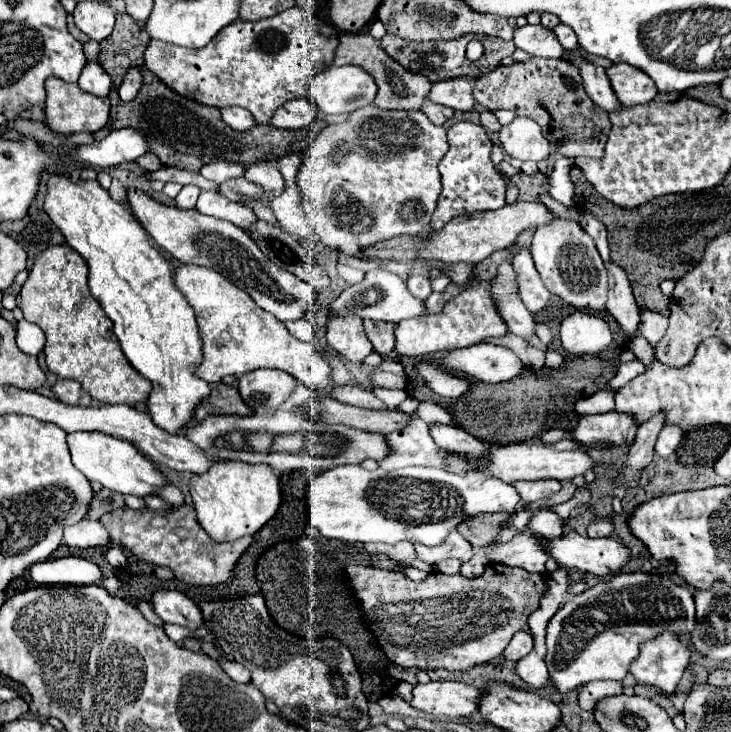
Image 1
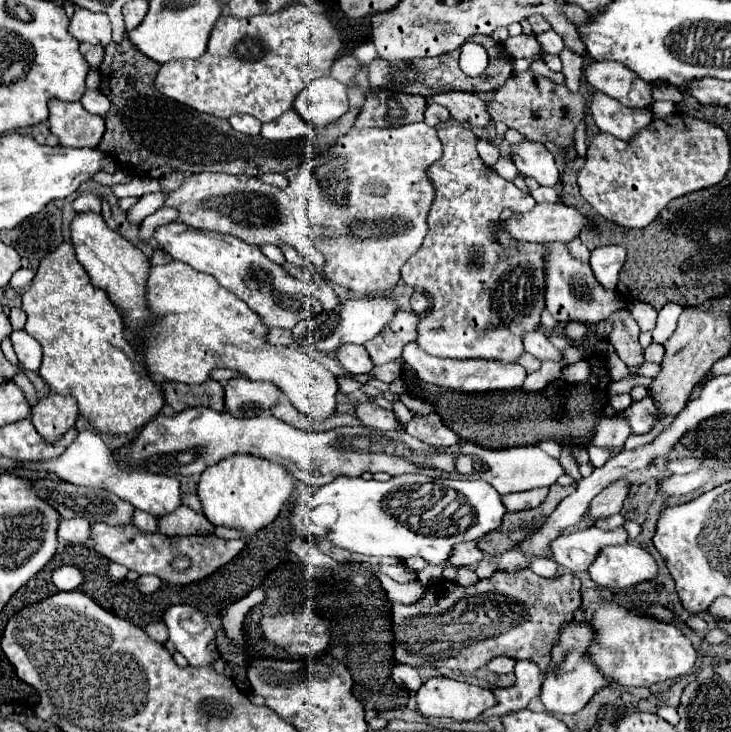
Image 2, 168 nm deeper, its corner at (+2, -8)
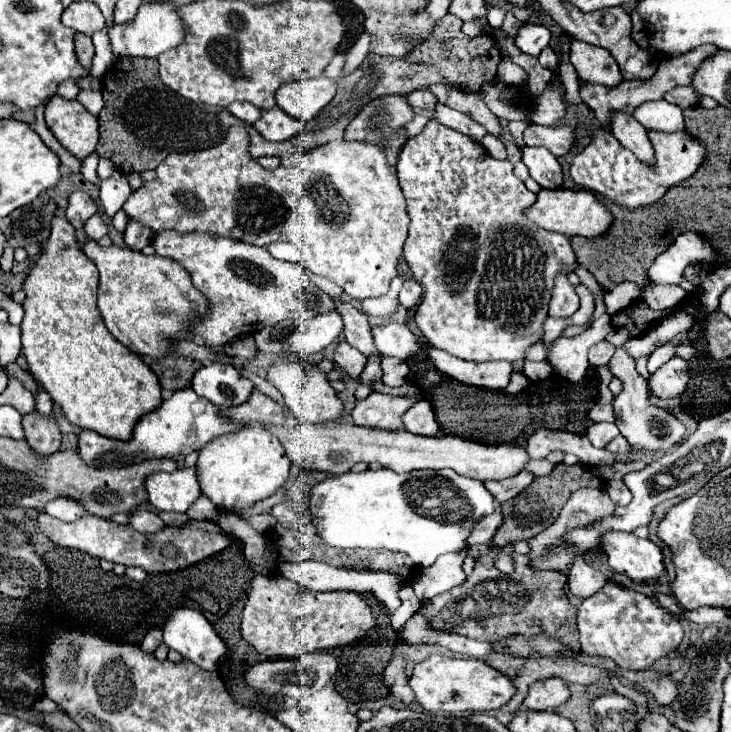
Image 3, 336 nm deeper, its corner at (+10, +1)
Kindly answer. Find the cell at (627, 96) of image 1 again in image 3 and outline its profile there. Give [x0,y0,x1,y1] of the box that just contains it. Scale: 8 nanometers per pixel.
[570,41,624,87]

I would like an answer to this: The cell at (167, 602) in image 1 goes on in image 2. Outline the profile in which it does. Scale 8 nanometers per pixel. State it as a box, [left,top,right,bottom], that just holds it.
[164,606,220,666]

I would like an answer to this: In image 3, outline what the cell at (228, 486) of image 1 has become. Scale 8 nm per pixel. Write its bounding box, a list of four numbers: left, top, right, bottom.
[196,427,290,511]

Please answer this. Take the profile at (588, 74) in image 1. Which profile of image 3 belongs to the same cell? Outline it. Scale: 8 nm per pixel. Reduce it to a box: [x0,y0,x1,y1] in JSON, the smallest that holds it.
[610,111,654,163]

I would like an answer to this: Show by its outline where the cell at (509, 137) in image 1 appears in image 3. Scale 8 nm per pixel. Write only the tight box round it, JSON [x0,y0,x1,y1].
[522,147,562,189]

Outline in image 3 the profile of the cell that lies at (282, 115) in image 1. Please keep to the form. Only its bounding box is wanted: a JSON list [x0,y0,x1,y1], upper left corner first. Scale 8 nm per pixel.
[254,107,302,141]

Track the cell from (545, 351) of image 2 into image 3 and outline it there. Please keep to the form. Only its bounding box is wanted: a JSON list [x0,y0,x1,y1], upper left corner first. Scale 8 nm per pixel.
[544,315,612,383]

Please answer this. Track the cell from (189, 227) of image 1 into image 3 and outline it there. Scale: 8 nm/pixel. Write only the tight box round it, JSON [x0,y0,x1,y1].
[154,229,334,347]

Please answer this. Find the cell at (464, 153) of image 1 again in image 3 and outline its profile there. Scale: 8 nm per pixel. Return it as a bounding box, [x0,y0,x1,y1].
[396,119,576,363]

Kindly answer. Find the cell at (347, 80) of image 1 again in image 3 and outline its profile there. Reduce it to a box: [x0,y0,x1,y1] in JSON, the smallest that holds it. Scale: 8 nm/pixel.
[276,75,336,123]

